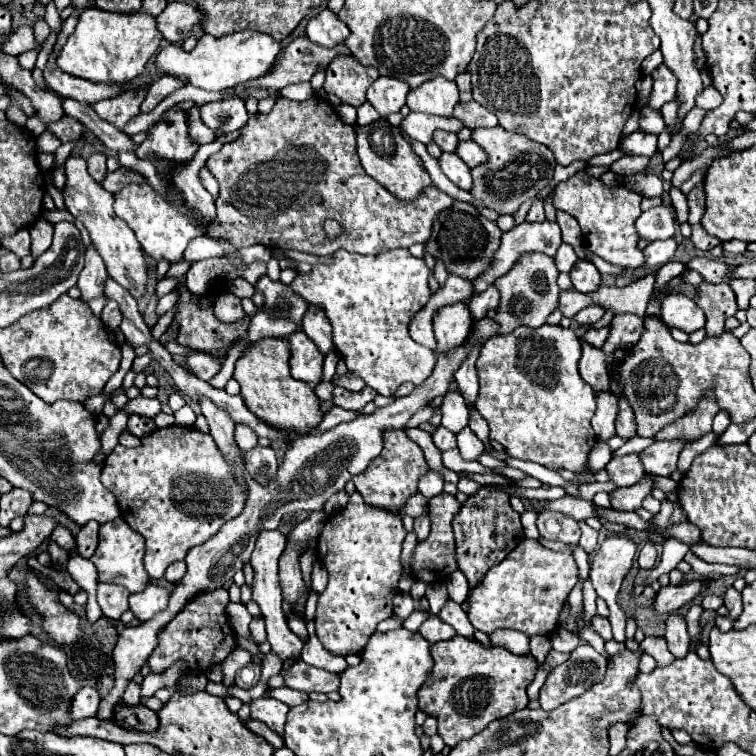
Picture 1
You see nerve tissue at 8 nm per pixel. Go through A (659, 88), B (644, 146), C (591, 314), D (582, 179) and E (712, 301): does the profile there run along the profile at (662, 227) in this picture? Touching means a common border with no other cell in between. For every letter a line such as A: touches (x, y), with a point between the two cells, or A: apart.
A: apart
B: apart
C: apart
D: touches (635, 226)
E: apart

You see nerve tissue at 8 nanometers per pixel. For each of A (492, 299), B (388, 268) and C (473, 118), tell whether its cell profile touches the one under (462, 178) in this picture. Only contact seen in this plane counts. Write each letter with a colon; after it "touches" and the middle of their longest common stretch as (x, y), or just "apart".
A: apart
B: apart
C: apart

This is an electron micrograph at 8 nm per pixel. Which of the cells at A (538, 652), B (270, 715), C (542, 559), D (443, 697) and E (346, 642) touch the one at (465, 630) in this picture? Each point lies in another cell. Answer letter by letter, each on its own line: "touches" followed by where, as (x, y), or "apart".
A: apart
B: apart
C: touches (469, 621)
D: touches (465, 637)
E: apart

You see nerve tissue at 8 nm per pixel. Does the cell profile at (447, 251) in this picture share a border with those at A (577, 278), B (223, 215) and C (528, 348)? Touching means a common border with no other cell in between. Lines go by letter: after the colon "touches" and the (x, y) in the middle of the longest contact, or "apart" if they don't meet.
A: apart
B: touches (436, 220)
C: apart

